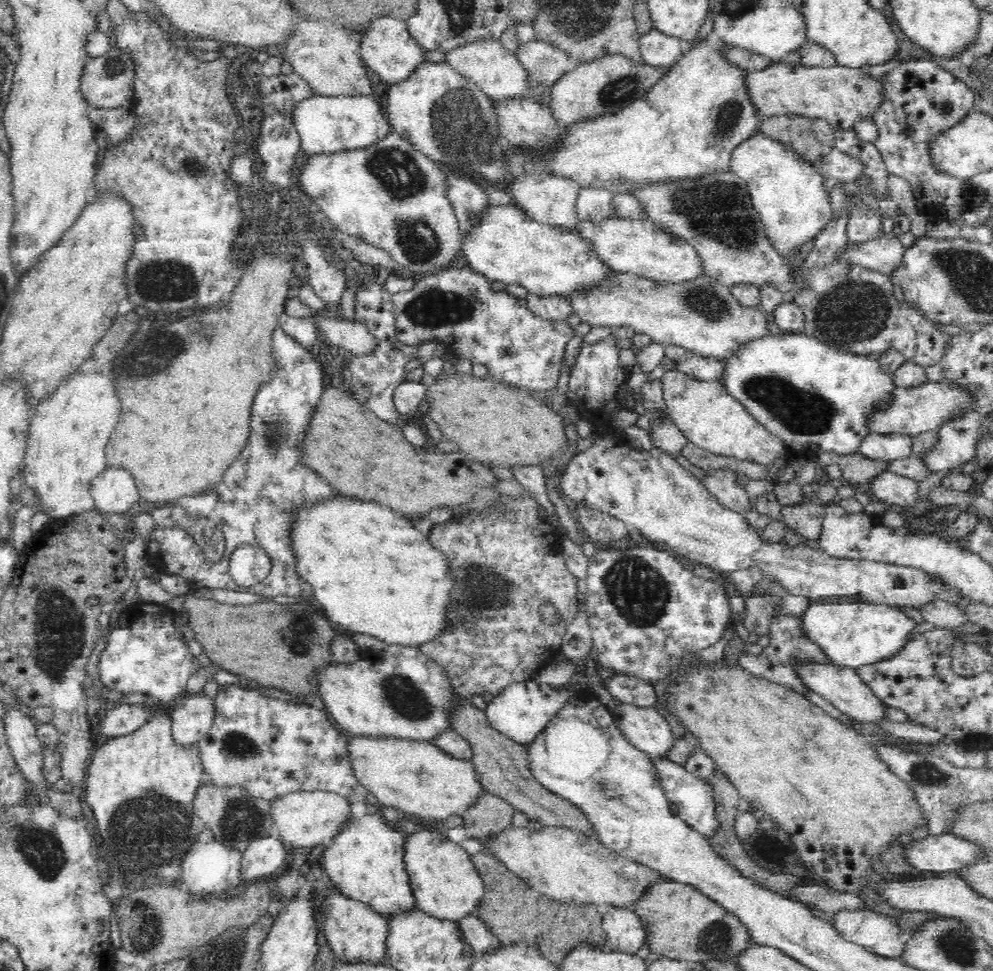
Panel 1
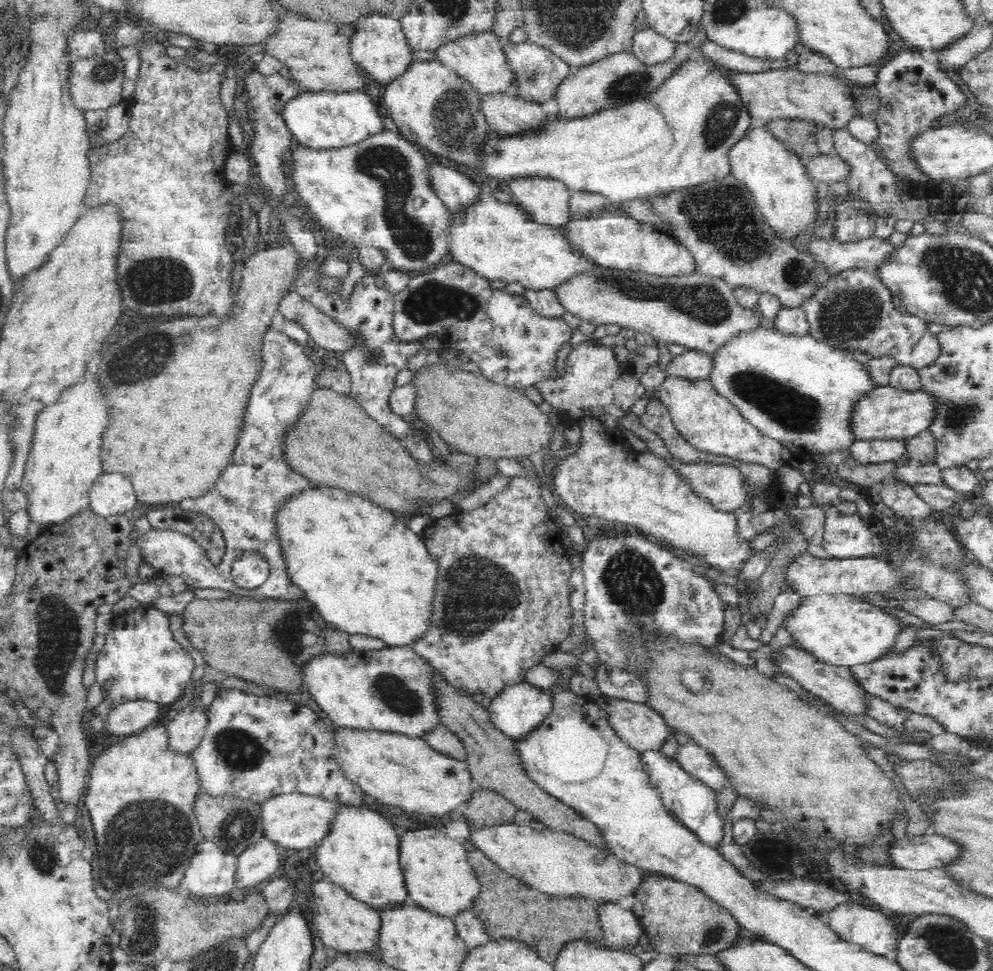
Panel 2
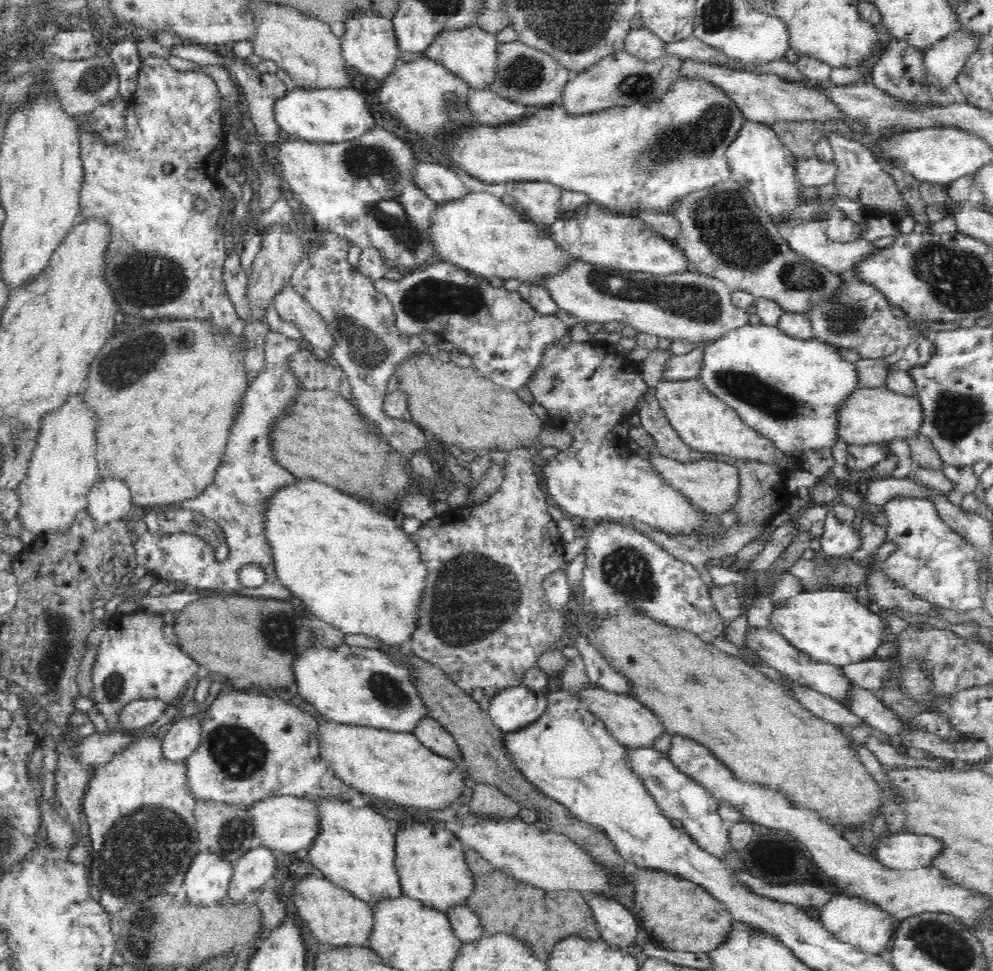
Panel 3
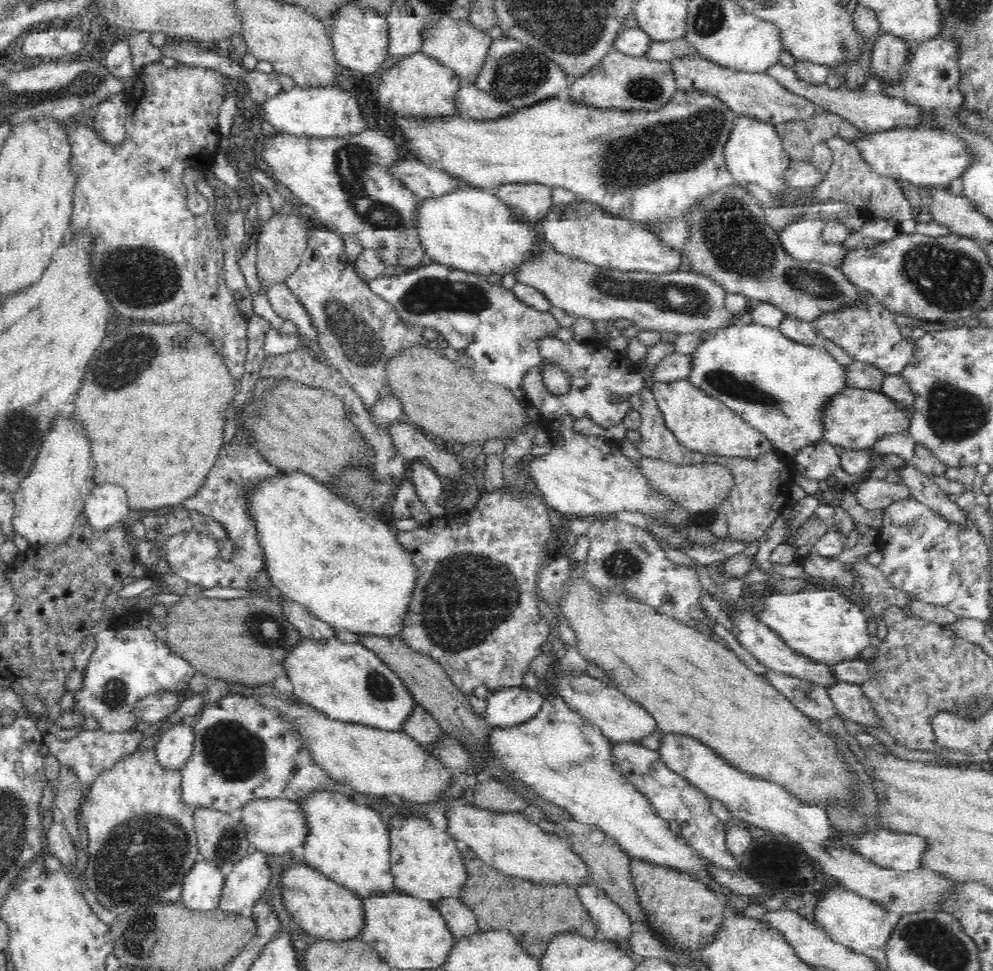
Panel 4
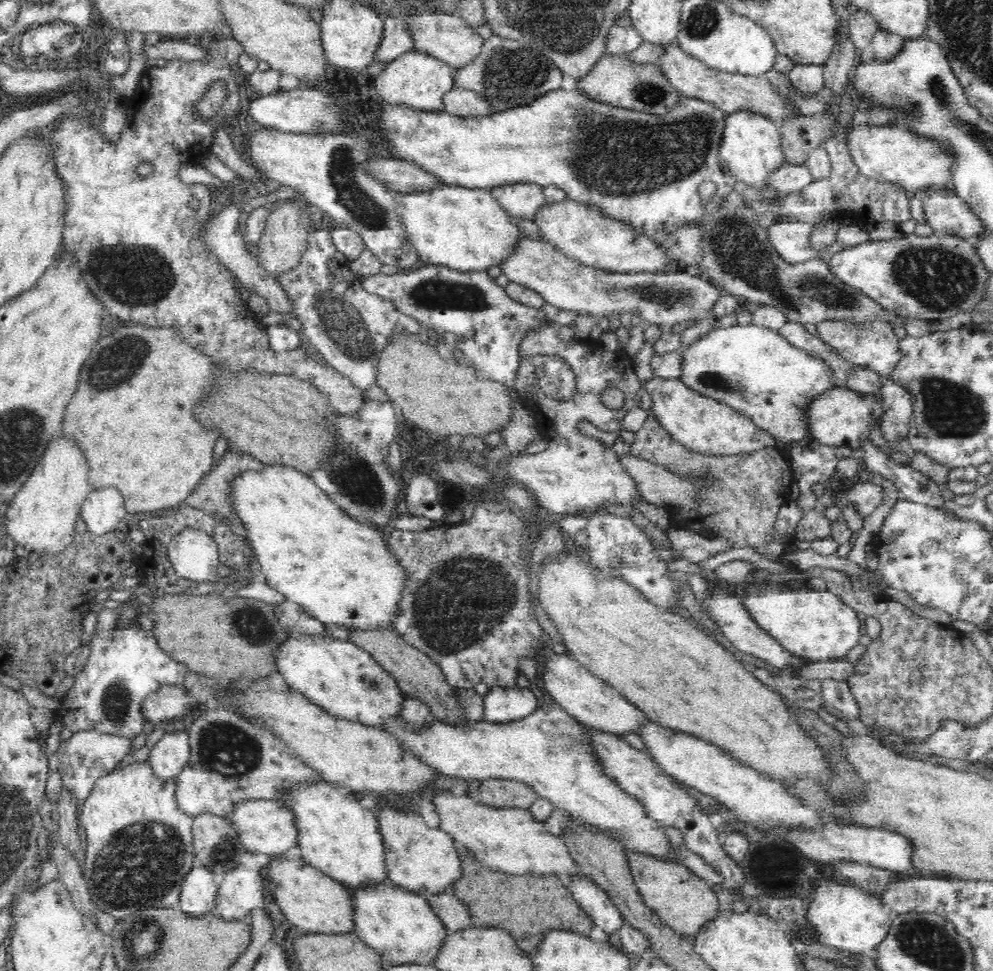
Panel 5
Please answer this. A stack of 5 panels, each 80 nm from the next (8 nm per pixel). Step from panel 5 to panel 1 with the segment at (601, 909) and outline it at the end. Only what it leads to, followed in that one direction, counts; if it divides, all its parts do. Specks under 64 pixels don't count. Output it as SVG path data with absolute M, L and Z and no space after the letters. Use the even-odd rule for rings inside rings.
M608 907L602 911L607 947L611 951L636 955L647 942L646 929L635 910Z

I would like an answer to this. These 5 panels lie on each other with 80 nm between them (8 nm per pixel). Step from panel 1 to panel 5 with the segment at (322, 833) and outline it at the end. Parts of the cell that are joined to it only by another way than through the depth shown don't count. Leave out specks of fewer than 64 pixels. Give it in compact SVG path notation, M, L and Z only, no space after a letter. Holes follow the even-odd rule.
M256 799L240 802L236 804L234 812L228 815L228 819L236 825L244 847L250 852L276 856L283 855L290 848L298 846L300 833L298 833L296 813L282 800Z

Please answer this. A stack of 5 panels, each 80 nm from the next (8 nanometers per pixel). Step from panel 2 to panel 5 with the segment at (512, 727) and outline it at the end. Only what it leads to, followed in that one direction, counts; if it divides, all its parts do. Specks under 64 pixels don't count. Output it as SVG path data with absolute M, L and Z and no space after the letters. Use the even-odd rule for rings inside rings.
M529 687L489 688L479 703L483 708L483 720L492 724L512 723L526 718L538 708L538 698Z

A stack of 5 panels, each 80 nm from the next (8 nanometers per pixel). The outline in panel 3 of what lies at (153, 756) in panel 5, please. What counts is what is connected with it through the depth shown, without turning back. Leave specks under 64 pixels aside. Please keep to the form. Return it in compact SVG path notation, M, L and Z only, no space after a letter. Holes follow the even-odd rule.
M200 715L182 716L170 726L163 737L162 749L164 755L173 761L187 760L200 746L203 726Z

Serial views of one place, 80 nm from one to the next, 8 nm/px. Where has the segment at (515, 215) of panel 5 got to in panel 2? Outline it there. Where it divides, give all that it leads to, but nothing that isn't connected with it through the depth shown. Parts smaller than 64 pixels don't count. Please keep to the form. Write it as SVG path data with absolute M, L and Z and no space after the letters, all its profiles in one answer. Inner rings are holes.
M541 176L516 177L508 181L512 200L531 220L550 226L565 226L573 218L570 212L571 188L563 180Z

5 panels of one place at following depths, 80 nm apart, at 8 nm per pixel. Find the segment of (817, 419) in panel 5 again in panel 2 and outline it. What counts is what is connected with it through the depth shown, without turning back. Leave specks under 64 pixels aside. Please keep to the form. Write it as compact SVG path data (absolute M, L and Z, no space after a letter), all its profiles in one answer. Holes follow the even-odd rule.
M888 384L872 391L860 400L852 418L856 440L858 439L909 439L927 431L940 414L940 400L924 388L907 391Z

